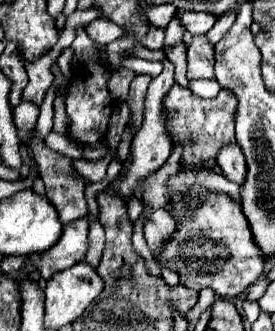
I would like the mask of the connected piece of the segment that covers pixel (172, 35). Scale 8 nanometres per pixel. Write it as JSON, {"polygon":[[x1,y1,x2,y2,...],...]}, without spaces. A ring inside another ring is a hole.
{"polygon":[[173,16,169,26,167,26,167,30,165,30,165,44,163,44,163,48,177,46,183,40,183,34,185,34,185,28,181,26,181,20,177,16]]}

